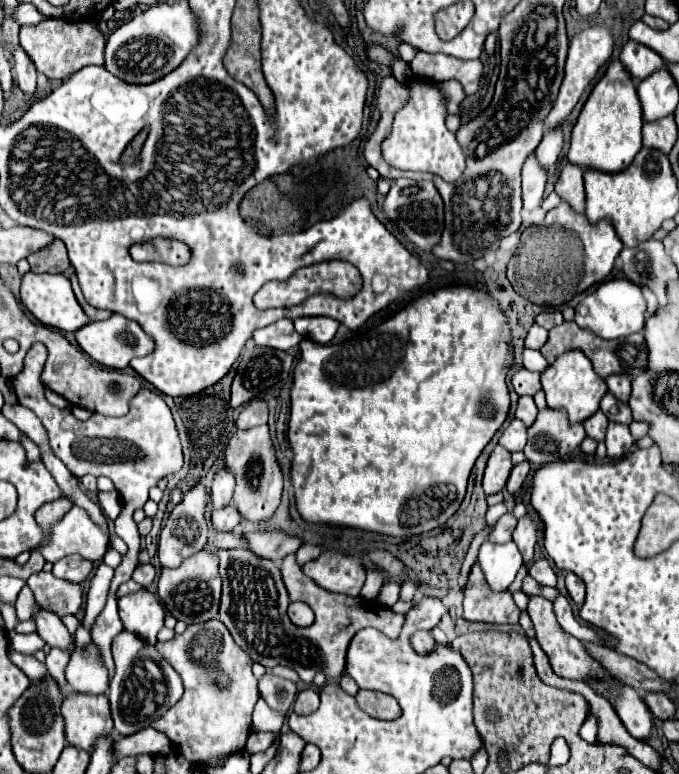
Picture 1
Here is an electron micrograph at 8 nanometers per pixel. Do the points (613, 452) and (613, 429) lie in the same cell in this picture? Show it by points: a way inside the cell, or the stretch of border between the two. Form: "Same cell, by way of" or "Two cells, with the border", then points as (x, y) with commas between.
Same cell, by way of (611, 443)

